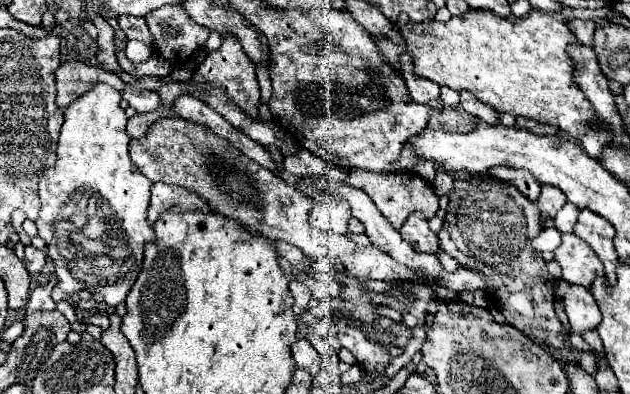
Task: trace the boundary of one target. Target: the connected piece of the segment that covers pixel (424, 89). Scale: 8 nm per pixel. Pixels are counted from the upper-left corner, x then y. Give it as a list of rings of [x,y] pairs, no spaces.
[[[404,55],[400,63],[402,63],[400,73],[402,73],[402,77],[406,81],[406,87],[408,87],[408,91],[410,91],[414,101],[426,105],[428,101],[440,97],[440,87],[436,83],[432,83],[428,79],[420,79],[420,77],[414,75],[414,71],[412,71],[412,57]]]

